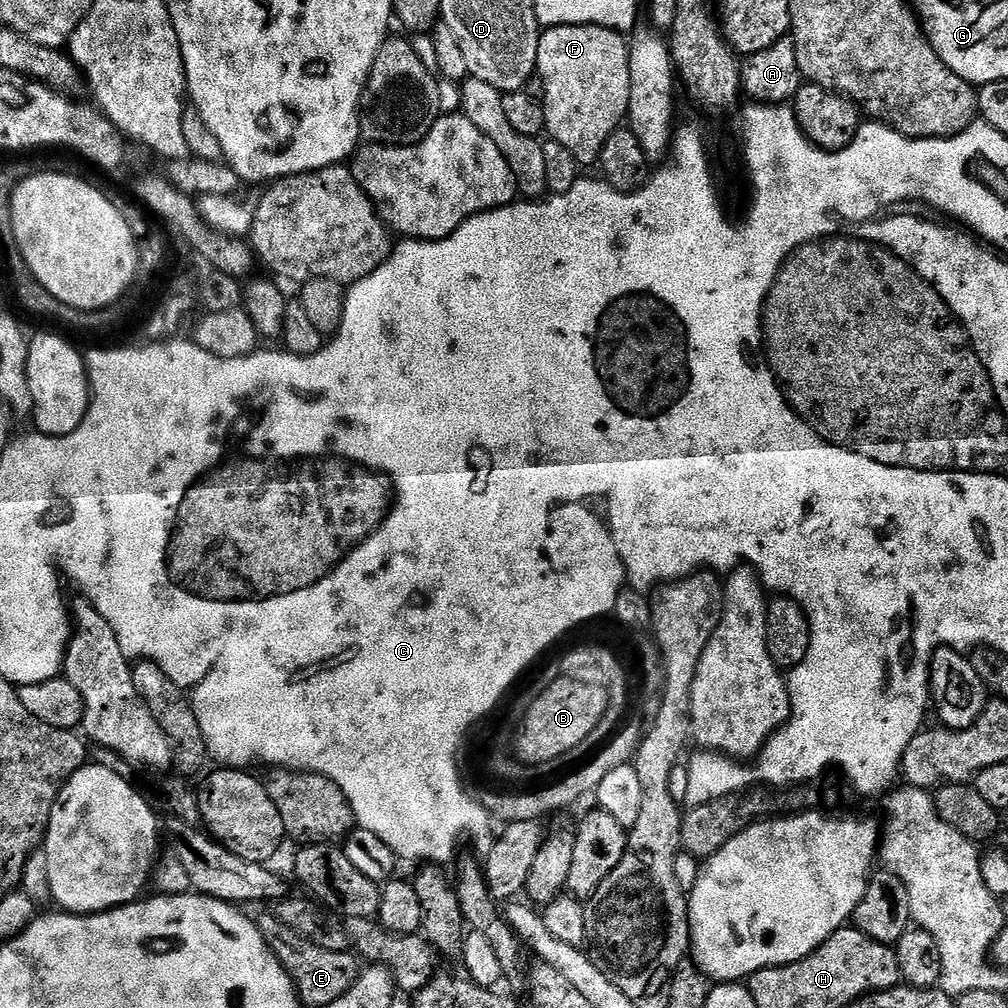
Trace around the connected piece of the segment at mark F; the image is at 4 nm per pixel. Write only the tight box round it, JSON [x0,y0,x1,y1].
[538,24,630,165]

